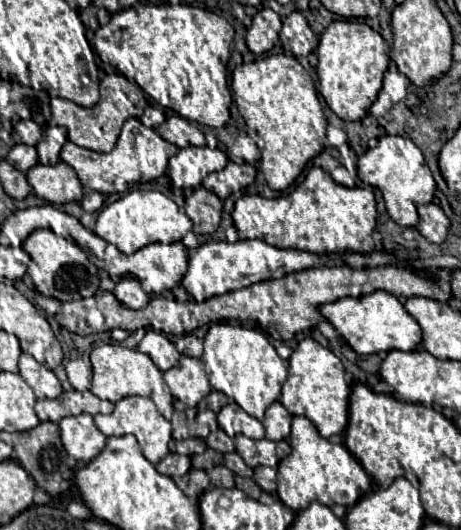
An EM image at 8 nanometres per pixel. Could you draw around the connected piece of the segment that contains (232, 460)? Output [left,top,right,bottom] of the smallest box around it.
[224,453,252,477]

